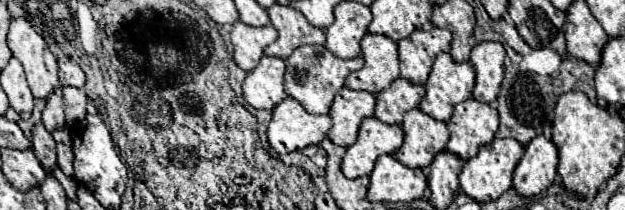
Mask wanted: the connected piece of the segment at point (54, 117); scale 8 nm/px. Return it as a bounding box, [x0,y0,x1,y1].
[42,88,64,132]

